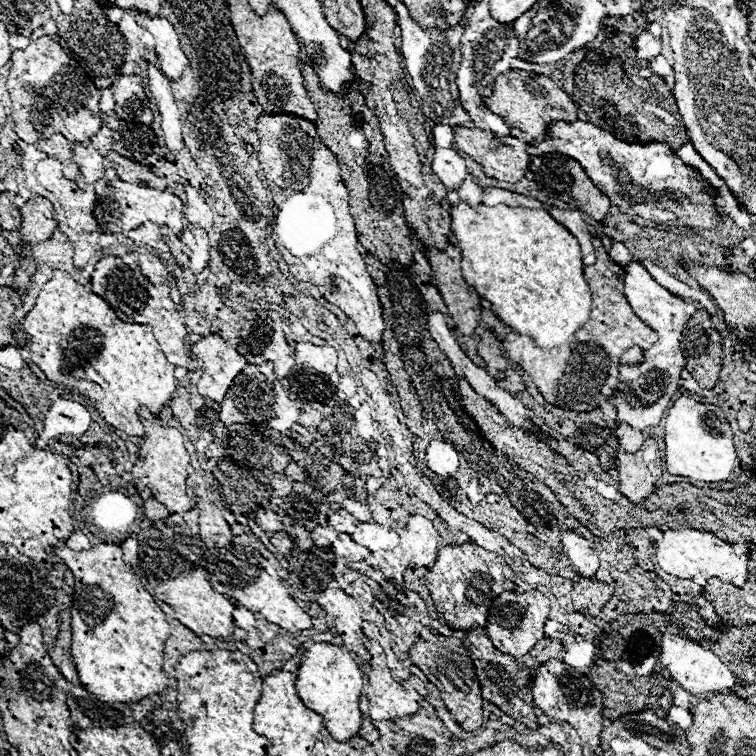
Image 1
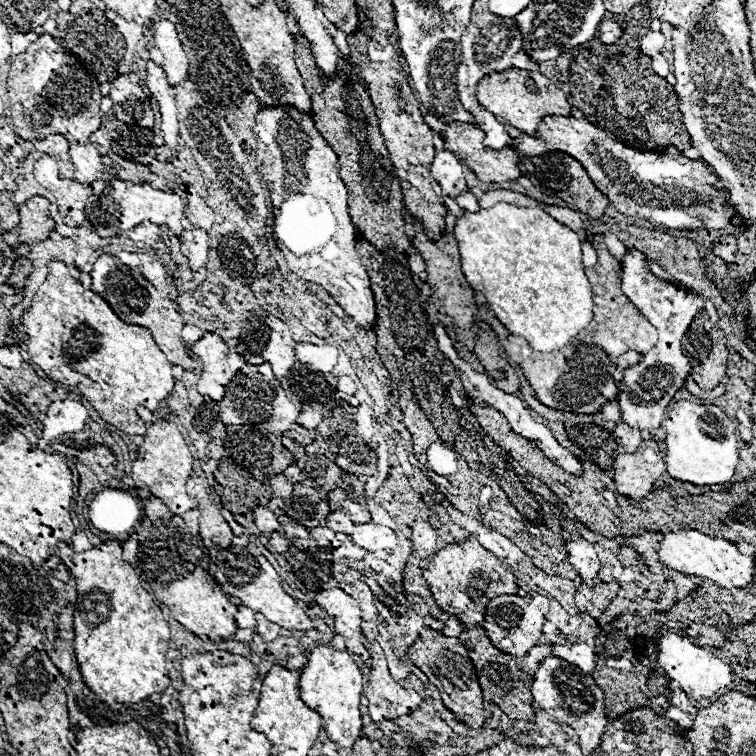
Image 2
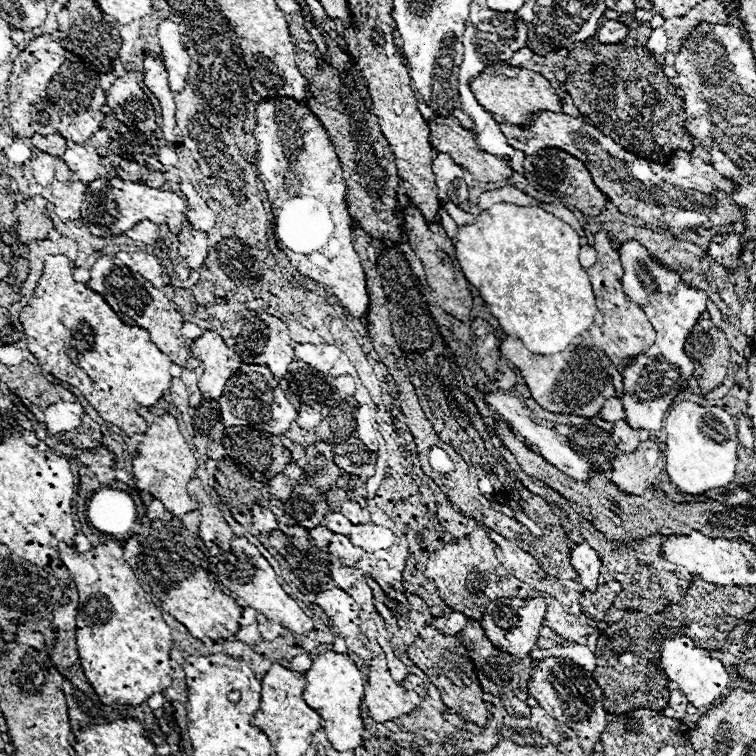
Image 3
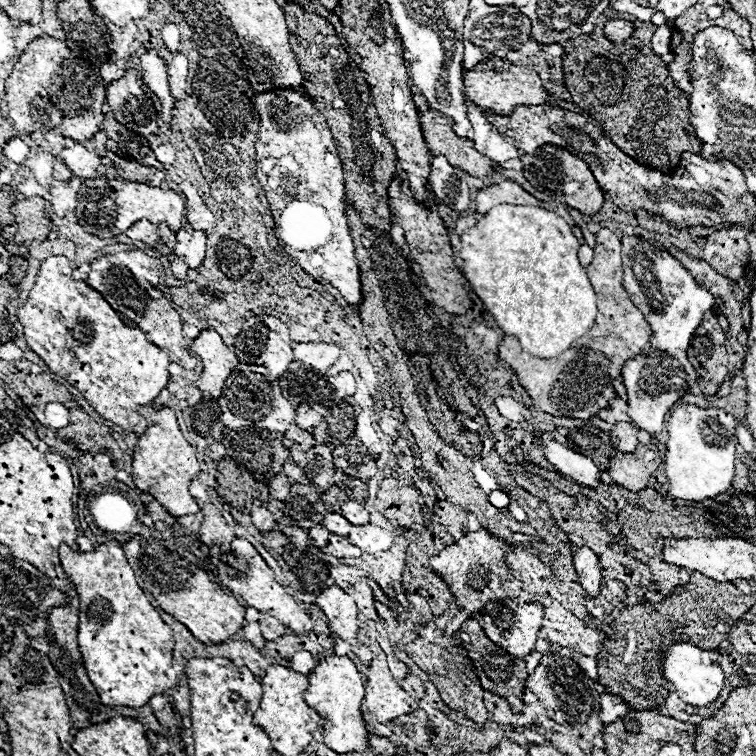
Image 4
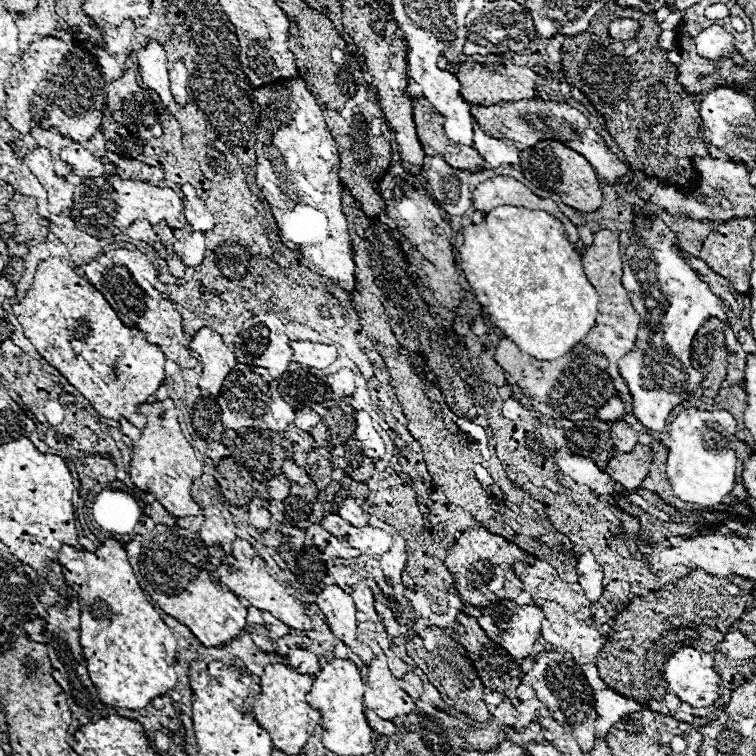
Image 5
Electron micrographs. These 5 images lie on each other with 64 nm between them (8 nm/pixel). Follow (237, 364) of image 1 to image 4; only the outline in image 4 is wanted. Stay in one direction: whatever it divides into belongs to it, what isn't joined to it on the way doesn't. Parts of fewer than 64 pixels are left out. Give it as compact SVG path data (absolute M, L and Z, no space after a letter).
M202 330L198 338L192 340L190 350L204 364L204 372L198 380L198 388L208 392L212 398L218 398L224 388L224 380L238 366L236 354L222 342L216 330Z

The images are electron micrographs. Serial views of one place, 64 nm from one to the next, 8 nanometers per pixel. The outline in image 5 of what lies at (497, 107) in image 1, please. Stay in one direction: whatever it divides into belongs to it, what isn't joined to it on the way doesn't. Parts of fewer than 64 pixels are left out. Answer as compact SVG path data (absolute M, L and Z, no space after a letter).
M488 54L488 56L472 56L470 60L464 62L466 56L462 56L460 64L456 64L454 68L450 68L450 64L440 58L438 66L442 70L456 70L458 72L458 80L462 84L462 96L466 102L474 102L474 104L484 104L484 106L492 106L492 104L500 104L500 102L520 102L520 100L534 100L536 96L536 80L538 74L528 70L526 66L514 66L512 62L508 62L502 56L496 54Z

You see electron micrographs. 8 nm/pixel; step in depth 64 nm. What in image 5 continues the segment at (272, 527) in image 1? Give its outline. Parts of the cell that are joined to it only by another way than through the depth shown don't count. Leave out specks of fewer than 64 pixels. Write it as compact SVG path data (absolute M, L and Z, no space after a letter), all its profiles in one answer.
M248 504L248 514L250 514L250 524L258 530L268 530L272 526L272 516L266 508Z

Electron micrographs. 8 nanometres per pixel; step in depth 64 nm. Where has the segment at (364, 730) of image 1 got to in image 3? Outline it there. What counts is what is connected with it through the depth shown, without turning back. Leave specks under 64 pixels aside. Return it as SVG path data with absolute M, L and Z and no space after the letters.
M362 708L362 722L366 726L366 736L374 736L374 738L384 738L388 734L388 730L380 724L380 722L374 722L368 714L366 708Z

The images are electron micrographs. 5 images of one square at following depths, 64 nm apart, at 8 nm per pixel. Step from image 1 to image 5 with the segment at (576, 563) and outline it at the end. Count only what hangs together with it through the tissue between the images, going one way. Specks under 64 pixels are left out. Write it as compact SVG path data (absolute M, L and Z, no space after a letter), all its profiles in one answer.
M584 552L578 556L578 584L584 588L586 598L590 602L596 602L602 596L604 590L604 572L602 566L596 562L592 552Z

